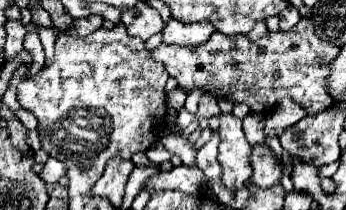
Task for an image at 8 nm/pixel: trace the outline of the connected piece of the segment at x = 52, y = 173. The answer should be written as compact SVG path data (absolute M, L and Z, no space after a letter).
M48 159L42 167L42 171L38 173L38 177L48 185L48 187L54 187L58 183L58 179L66 175L66 167L58 161L58 159Z

